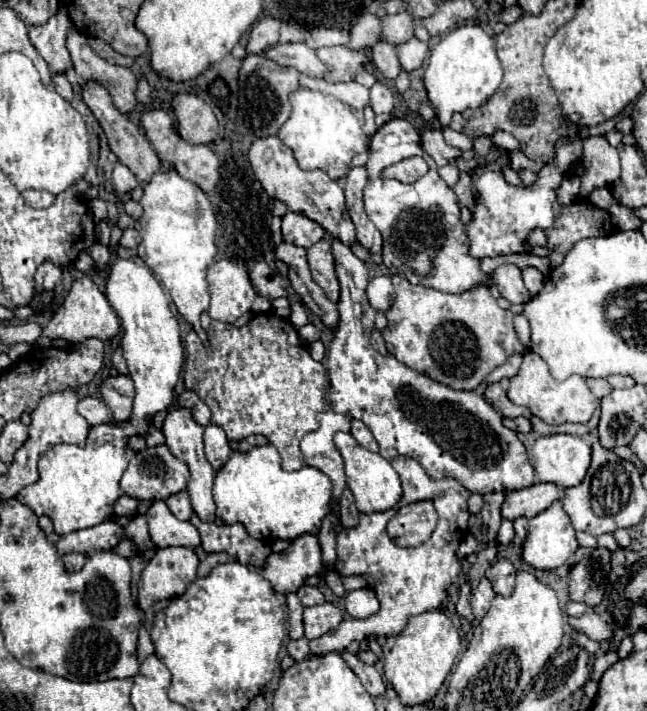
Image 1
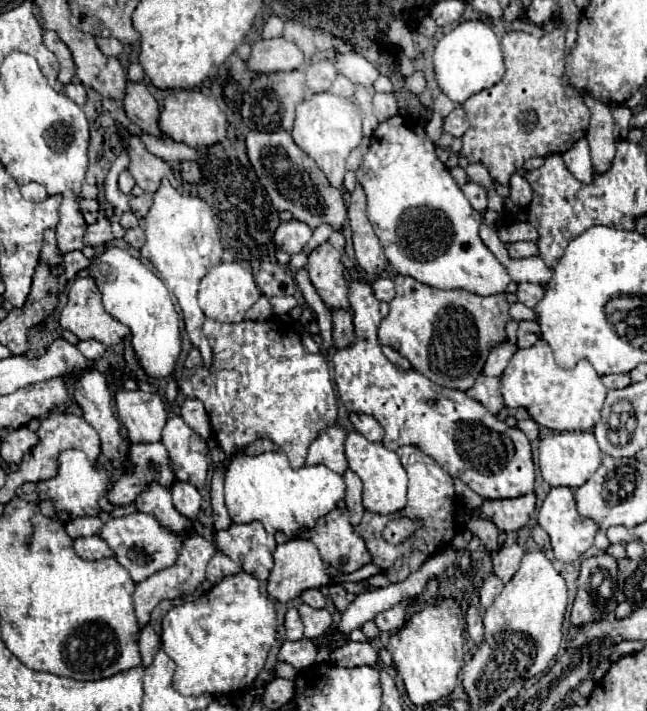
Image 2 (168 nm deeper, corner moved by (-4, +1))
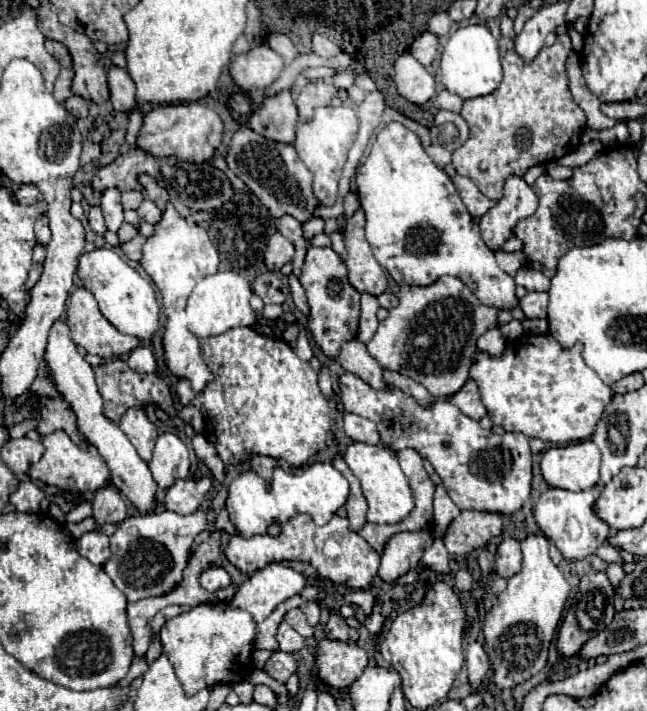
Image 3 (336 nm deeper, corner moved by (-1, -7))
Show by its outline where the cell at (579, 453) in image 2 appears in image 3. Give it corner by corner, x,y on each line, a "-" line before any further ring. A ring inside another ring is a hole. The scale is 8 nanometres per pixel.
592,441
550,447
542,453
540,471
550,487
568,491
592,489
600,475
600,449

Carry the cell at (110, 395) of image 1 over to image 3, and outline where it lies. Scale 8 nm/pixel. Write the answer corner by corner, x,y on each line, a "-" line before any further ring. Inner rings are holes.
130,407
120,419
120,429
136,447
138,455
148,463
158,437
158,427
148,419
146,411
142,407

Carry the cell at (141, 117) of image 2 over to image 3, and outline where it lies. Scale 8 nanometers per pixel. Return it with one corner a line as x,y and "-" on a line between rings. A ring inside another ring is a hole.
112,67
108,71
108,85
110,85
110,101
116,111
130,113
136,109
136,85
126,69

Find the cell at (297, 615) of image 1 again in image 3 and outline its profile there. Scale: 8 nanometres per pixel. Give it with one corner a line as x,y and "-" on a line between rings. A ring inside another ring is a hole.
282,621
278,627
278,635
276,635
278,643
280,643
280,651
288,651
288,653
296,653
304,647
304,639
286,623

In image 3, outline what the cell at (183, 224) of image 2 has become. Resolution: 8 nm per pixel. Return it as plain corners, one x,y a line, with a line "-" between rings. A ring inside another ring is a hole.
168,201
166,209
162,211
162,219
154,225
152,237
146,239
144,255
142,255
140,263
129,260
120,246
113,248
127,261
130,267
140,273
142,277
147,277
152,283
156,291
156,297
158,297
158,305
160,305
161,325
164,323
162,311
162,305
164,305
166,333
164,333
162,343
164,343
164,357
166,357
166,363
168,363
170,371
176,377
188,379
192,383
194,391
202,391
206,387
206,383
212,379
212,373
202,359
198,337
186,325
186,311
184,309
186,309
186,301
188,301
194,285
200,279
204,279
208,275
214,275
218,271
218,263
220,263
218,251
212,245
206,229
200,223
194,223
194,225
188,223
188,219
178,215
174,205

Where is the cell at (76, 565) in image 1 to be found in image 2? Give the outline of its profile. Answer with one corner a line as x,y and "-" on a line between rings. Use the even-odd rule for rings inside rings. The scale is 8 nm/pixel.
99,535
75,539
75,551
77,551
79,557
89,559
89,561
91,559
103,559
103,557
113,557
113,551
109,549
109,545

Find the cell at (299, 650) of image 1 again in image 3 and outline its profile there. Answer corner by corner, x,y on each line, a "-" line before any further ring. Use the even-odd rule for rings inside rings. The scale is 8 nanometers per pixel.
276,651
276,653
272,653
272,657
266,661
264,671
266,671
270,677
286,683
288,677
298,671
298,665
300,665
300,659
298,659
294,653

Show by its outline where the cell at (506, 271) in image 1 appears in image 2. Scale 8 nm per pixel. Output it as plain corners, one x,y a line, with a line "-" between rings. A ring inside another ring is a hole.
519,283
519,289
517,289
517,297
523,305
527,307
535,307
545,295
545,287
541,285
535,285
535,283

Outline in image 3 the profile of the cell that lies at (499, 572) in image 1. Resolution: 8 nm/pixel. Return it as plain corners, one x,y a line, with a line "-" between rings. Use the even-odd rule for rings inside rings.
504,539
496,551
496,573
502,579
510,579
522,567
522,551
516,539

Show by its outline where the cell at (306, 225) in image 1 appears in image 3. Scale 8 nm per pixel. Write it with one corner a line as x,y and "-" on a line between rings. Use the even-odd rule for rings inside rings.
278,231
270,237
266,253
264,253
264,263
268,269
278,271
282,265
290,263
294,257
294,243
288,241
284,235
280,235

